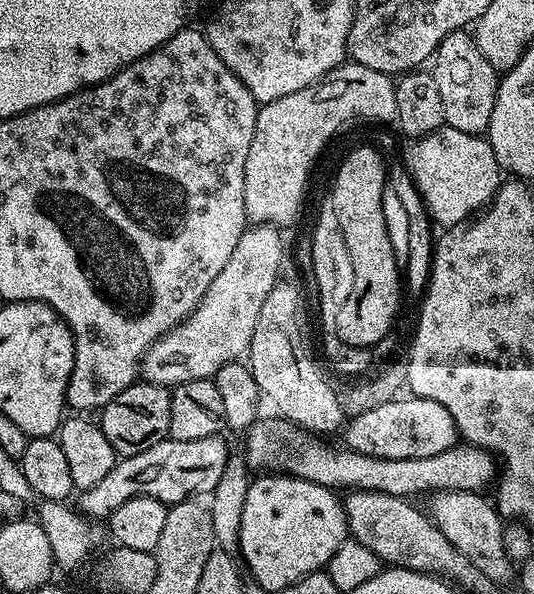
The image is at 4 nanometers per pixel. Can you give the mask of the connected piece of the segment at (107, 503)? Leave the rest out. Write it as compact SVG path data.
M221 436L187 441L167 439L156 443L156 447L148 447L148 451L115 460L112 471L108 471L96 487L81 494L81 512L89 518L109 519L116 507L133 497L151 497L169 507L213 493L216 483L220 483L220 475L224 475L228 456L228 448L222 440Z

